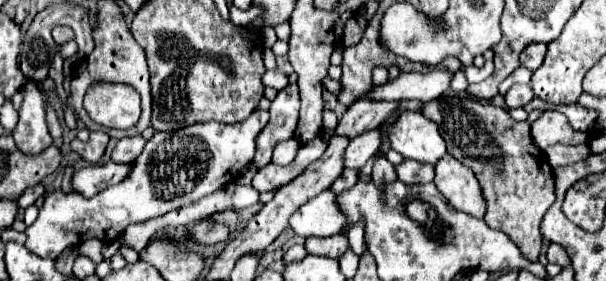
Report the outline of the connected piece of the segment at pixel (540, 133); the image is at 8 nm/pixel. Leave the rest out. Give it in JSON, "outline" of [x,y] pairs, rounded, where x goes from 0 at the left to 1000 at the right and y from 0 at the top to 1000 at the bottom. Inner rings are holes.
{"outline":[[[904,391],[891,427],[878,441],[878,491],[894,527],[894,541],[901,534],[904,512],[917,512],[917,505],[927,512],[970,505],[970,484],[964,470],[950,470],[931,406],[914,391]]]}

